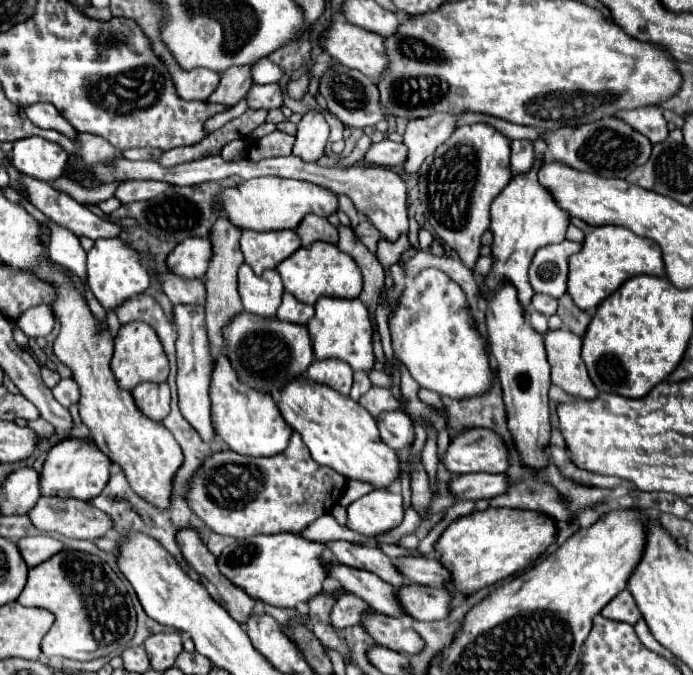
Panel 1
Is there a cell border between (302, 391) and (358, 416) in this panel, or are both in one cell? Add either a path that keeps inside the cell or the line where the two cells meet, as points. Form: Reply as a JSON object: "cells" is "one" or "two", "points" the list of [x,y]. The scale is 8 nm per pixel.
{"cells":"one","points":[[310,400],[318,419]]}

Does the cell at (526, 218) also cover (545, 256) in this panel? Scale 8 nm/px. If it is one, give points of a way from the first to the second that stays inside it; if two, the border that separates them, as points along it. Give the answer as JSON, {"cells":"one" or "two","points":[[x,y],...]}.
{"cells":"two","points":[[535,293],[528,279],[528,269],[531,265],[533,256],[536,254],[536,251],[540,249],[540,247],[561,243],[565,238]]}

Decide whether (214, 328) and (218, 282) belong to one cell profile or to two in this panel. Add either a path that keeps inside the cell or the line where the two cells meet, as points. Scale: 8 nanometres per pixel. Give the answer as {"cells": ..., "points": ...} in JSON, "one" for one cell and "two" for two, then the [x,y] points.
{"cells":"one","points":[[213,305]]}

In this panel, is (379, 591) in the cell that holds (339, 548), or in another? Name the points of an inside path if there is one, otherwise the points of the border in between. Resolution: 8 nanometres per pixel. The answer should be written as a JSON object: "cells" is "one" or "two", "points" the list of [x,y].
{"cells":"two","points":[[332,558],[342,565],[347,565],[357,570],[370,571],[370,573],[377,575],[380,579],[383,579],[398,590]]}

